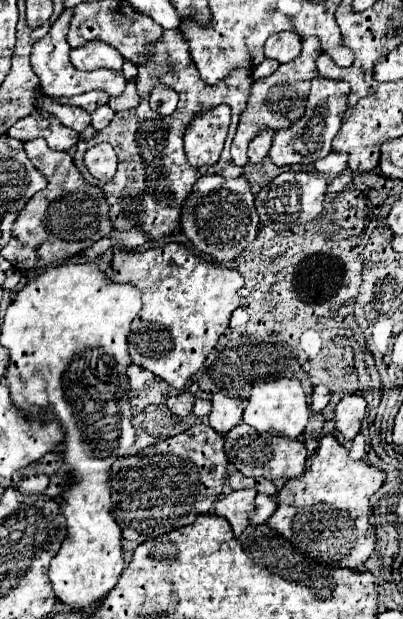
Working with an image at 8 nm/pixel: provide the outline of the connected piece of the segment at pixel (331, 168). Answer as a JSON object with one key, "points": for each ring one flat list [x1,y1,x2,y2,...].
{"points":[[330,152,328,156,324,156,324,158,316,160,316,162,314,162,314,168,316,168,316,172,318,172,318,174,328,176,328,178,334,178,334,176,338,176,340,172,344,172,344,170,348,168,346,160,348,160,348,156,346,156,346,154]]}

